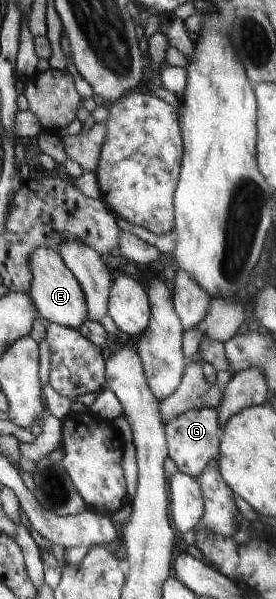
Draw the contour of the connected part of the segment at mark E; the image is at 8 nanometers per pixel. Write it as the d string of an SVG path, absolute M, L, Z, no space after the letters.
M39 247L29 255L28 261L32 274L29 292L36 312L51 323L79 330L88 320L87 298L80 281L69 270L62 256L56 250Z

